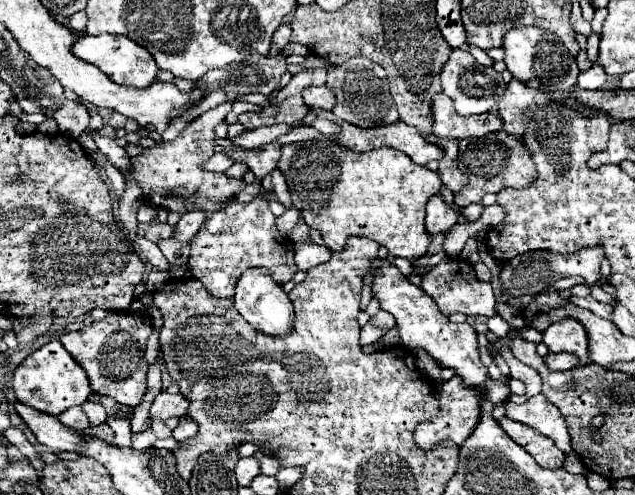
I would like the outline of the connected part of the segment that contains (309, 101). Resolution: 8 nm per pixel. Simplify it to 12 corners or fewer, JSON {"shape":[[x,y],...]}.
{"shape":[[326,86],[304,88],[306,106],[332,110],[336,96]]}

